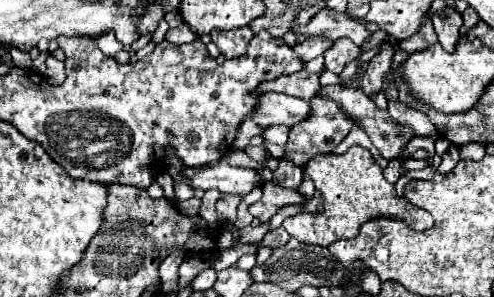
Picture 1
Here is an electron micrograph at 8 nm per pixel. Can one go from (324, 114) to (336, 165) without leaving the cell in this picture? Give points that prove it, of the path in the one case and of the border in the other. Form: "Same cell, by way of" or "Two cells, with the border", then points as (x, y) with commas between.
Two cells, with the border (304, 167), (312, 159), (315, 159), (320, 155), (333, 153)

